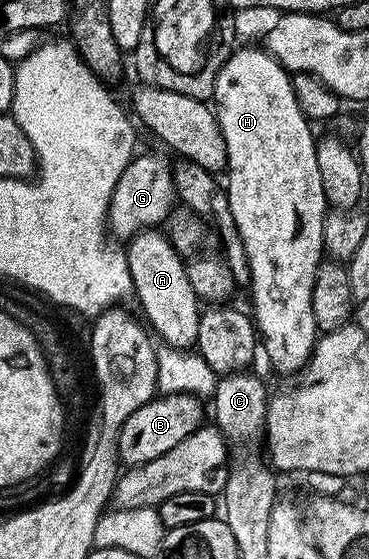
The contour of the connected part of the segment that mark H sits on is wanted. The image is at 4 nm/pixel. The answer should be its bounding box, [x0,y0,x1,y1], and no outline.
[213,46,329,376]

